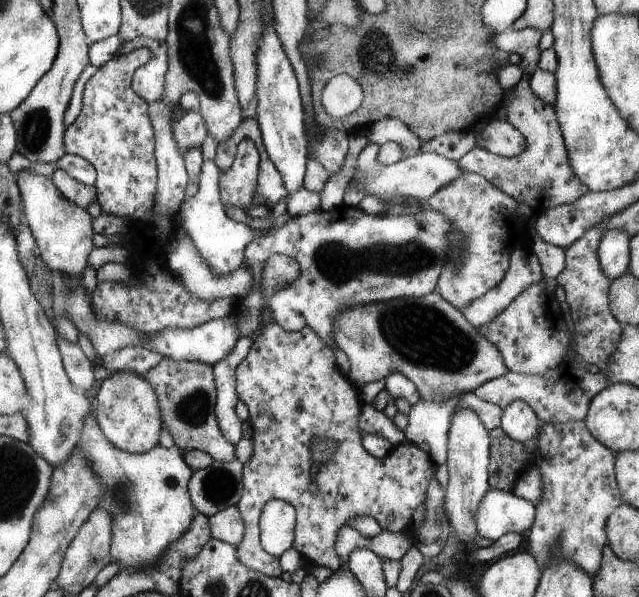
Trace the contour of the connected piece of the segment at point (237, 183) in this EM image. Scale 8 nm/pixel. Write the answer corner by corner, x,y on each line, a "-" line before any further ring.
243,138
237,144
235,160
231,168
221,172
219,176
219,198
223,208
241,208
243,212
249,206
267,206
265,200
257,194
257,178
259,178
259,150
251,138

